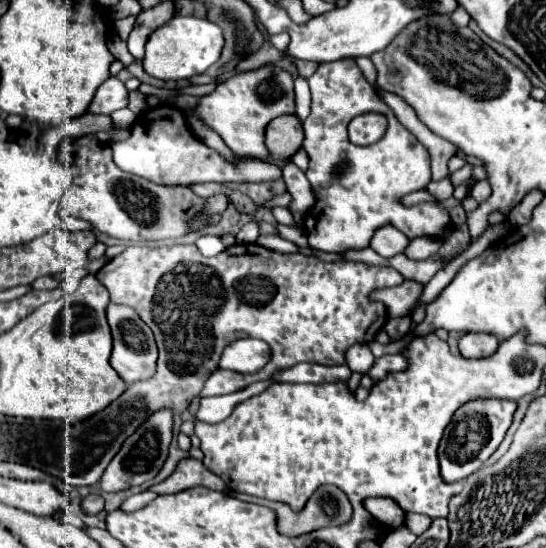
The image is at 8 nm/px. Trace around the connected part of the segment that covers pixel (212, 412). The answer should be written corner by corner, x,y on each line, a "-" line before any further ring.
267,379
267,381
257,381
245,389
229,393
229,395
203,397
200,399
200,406
195,417
203,423
219,423
231,415
235,405
239,405
241,401
245,401
253,395
263,393
273,383
275,383
273,379

